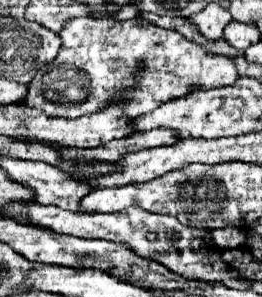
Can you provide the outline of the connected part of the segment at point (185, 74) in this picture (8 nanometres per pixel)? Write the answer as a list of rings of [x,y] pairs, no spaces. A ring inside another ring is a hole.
[[[112,16],[74,18],[66,22],[60,38],[62,50],[58,58],[46,64],[44,70],[38,70],[34,82],[28,86],[24,102],[50,116],[78,118],[98,110],[98,106],[104,106],[114,94],[118,94],[122,78],[126,78],[138,62],[146,62],[146,78],[142,78],[142,86],[134,90],[136,94],[126,94],[126,112],[134,118],[148,114],[162,102],[186,96],[194,88],[212,90],[230,86],[238,80],[236,62],[232,58],[210,54],[202,46],[186,40],[180,32],[158,28],[140,16],[124,22]],[[76,82],[80,86],[74,86]]]

